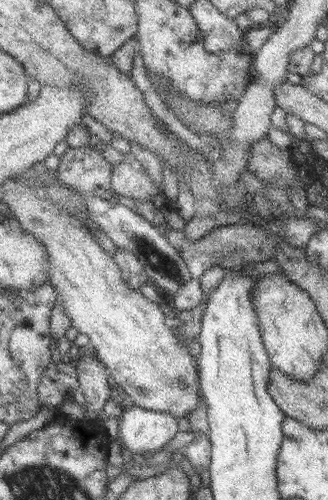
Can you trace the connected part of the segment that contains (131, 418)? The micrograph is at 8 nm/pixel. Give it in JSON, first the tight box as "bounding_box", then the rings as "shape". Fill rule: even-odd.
{"bounding_box":[120,406,178,457],"shape":[[[140,406],[123,409],[120,443],[124,449],[147,457],[161,451],[178,433],[176,416]]]}

